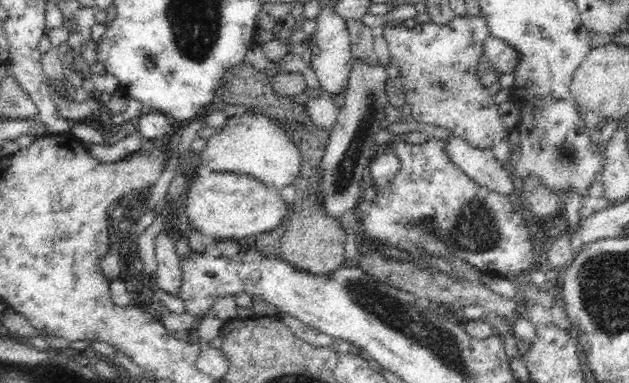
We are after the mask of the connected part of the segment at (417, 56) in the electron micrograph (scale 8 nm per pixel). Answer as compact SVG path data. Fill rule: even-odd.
M455 16L446 25L430 22L413 28L388 23L379 32L386 39L390 64L400 70L398 80L413 110L413 121L446 128L476 149L491 150L508 138L509 130L500 119L494 94L477 77L484 41L491 36L483 16Z

